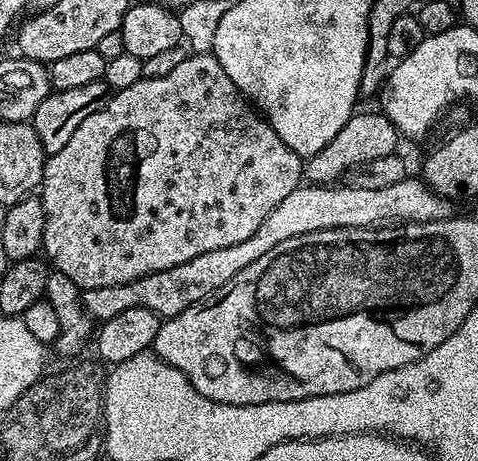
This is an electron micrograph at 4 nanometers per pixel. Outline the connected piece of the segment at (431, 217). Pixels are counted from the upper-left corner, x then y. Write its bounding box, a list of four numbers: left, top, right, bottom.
[81,176,454,323]

